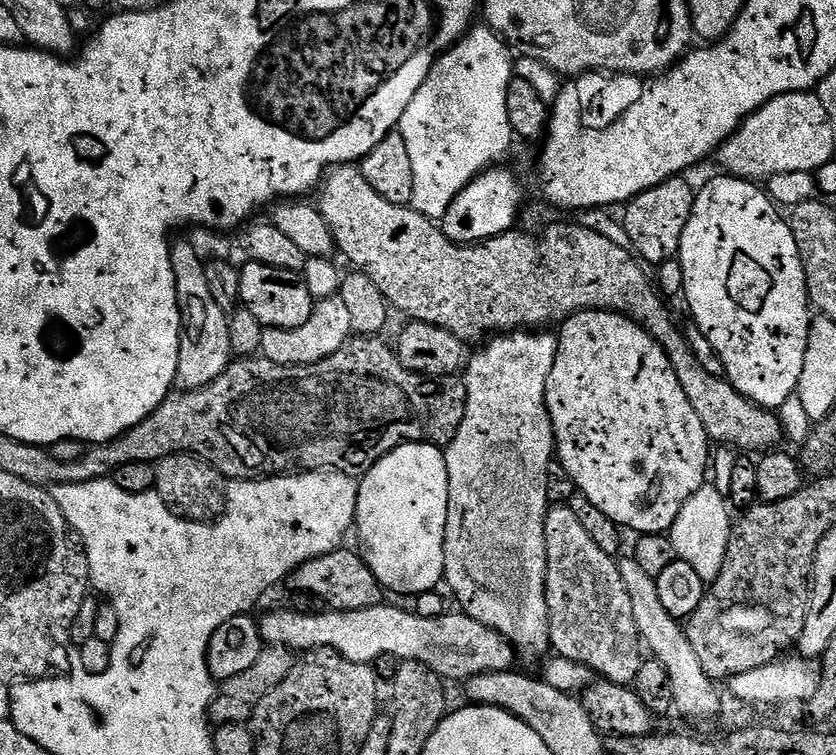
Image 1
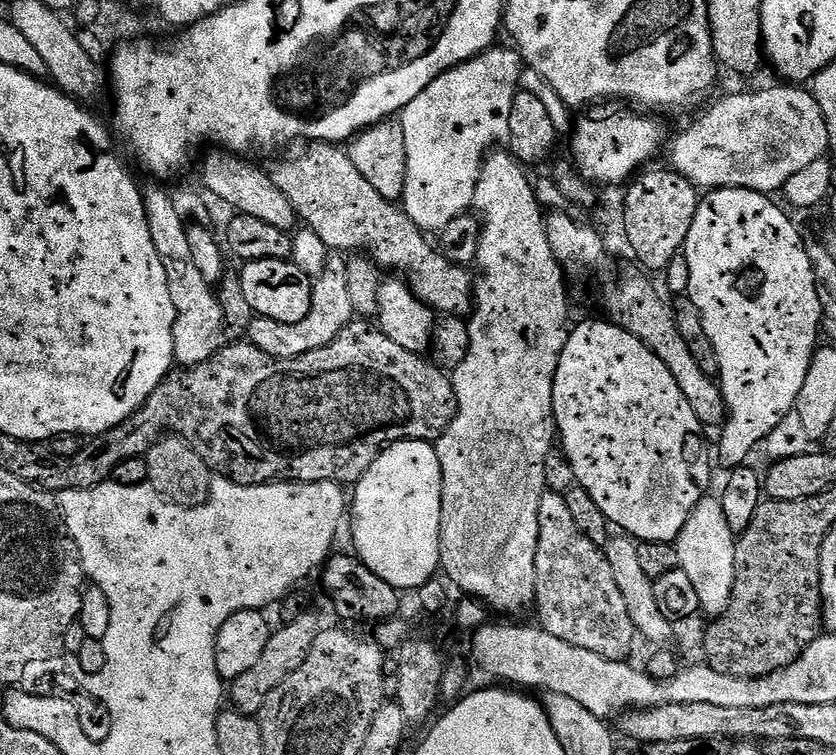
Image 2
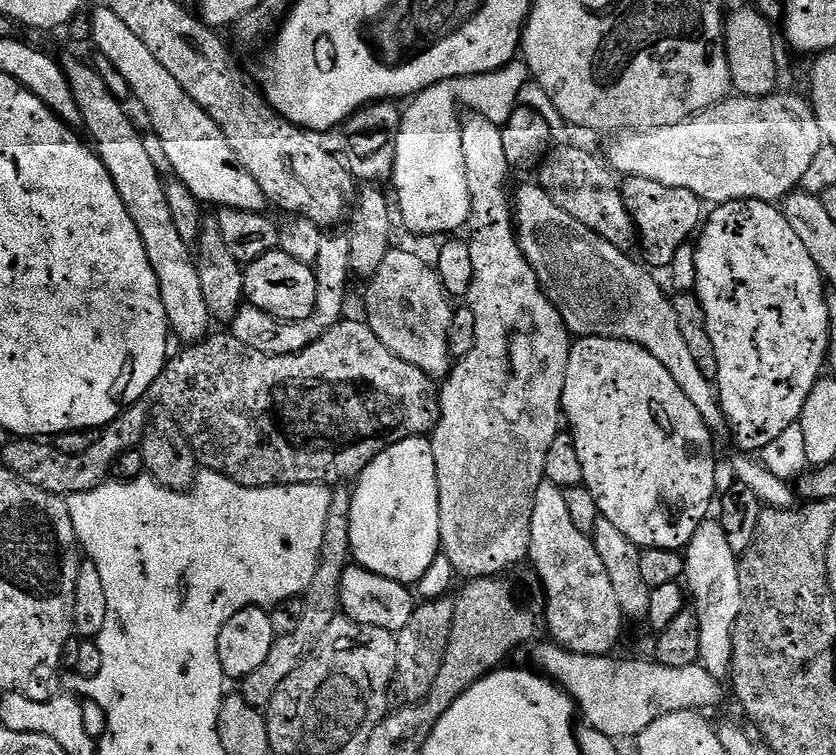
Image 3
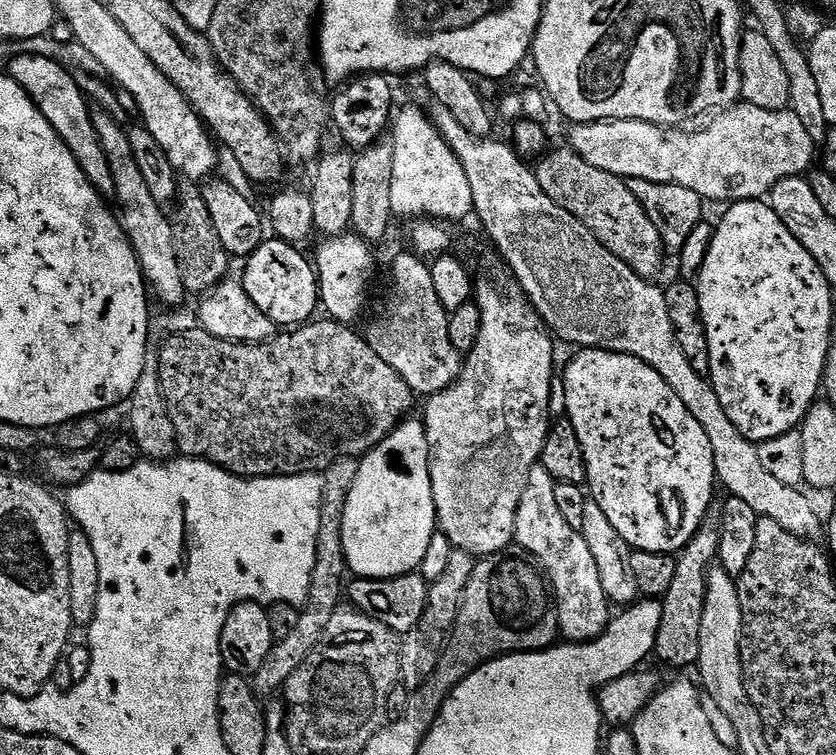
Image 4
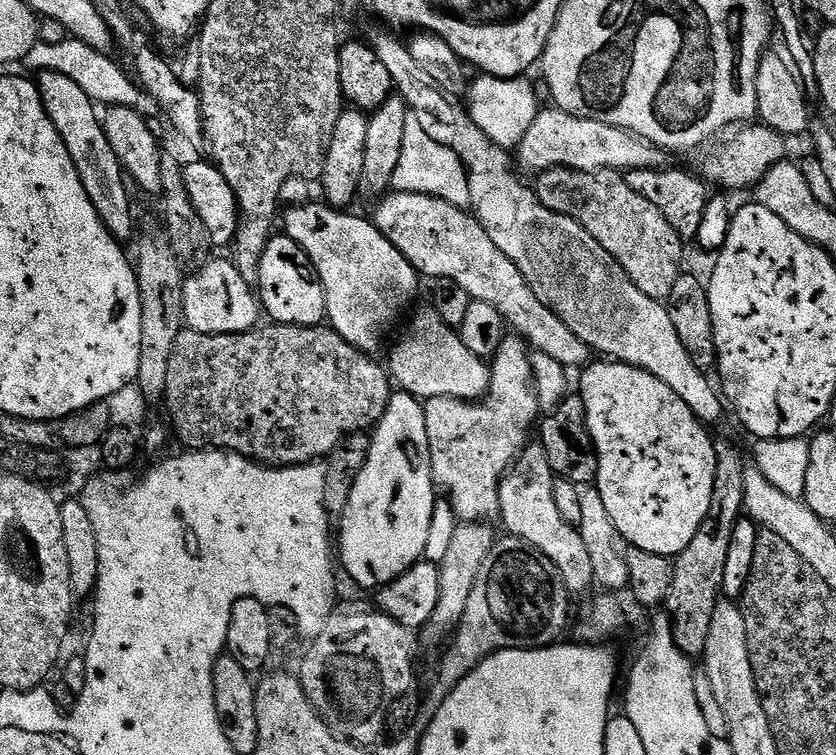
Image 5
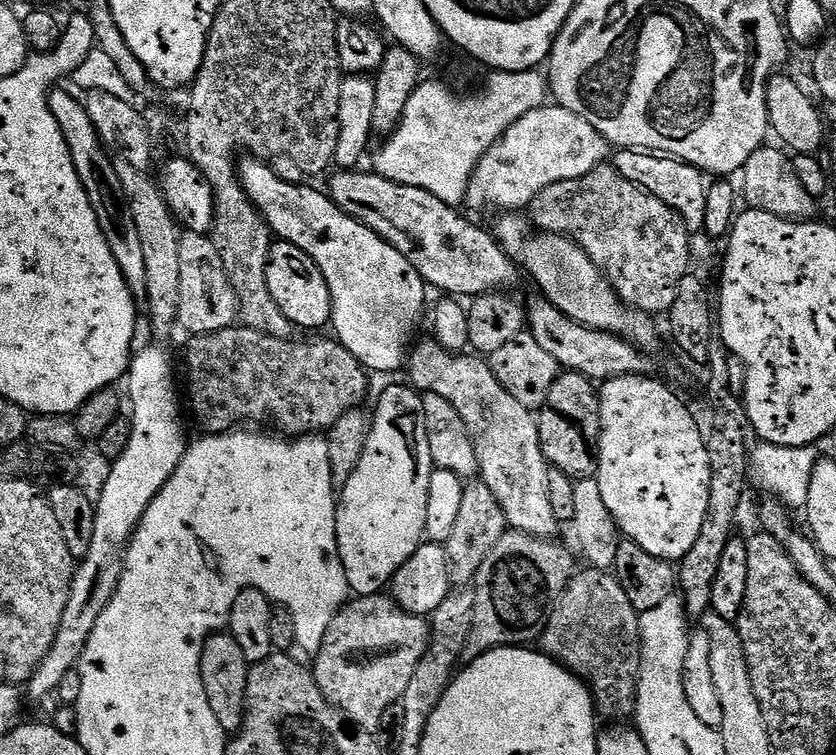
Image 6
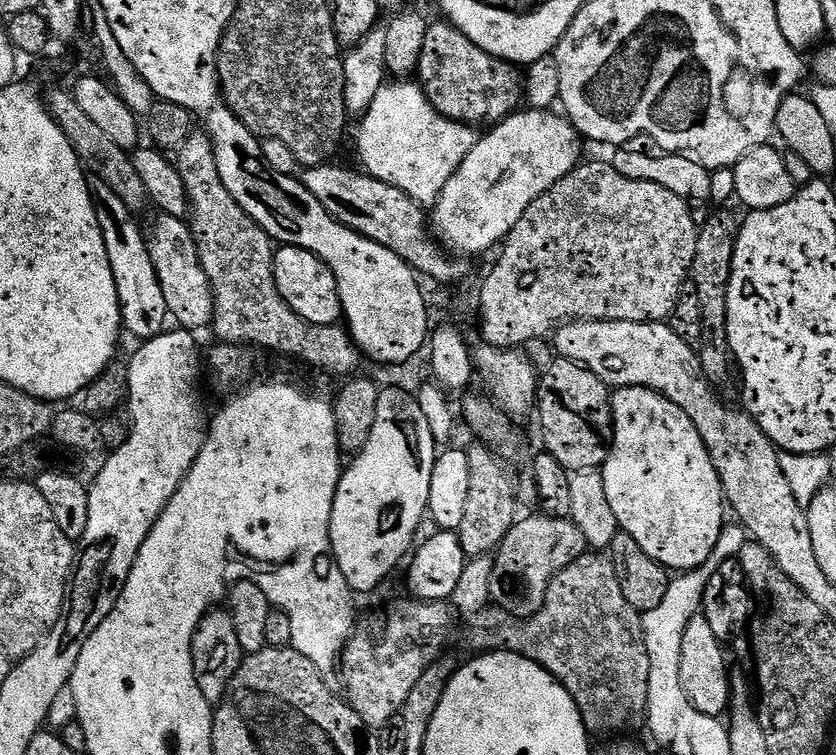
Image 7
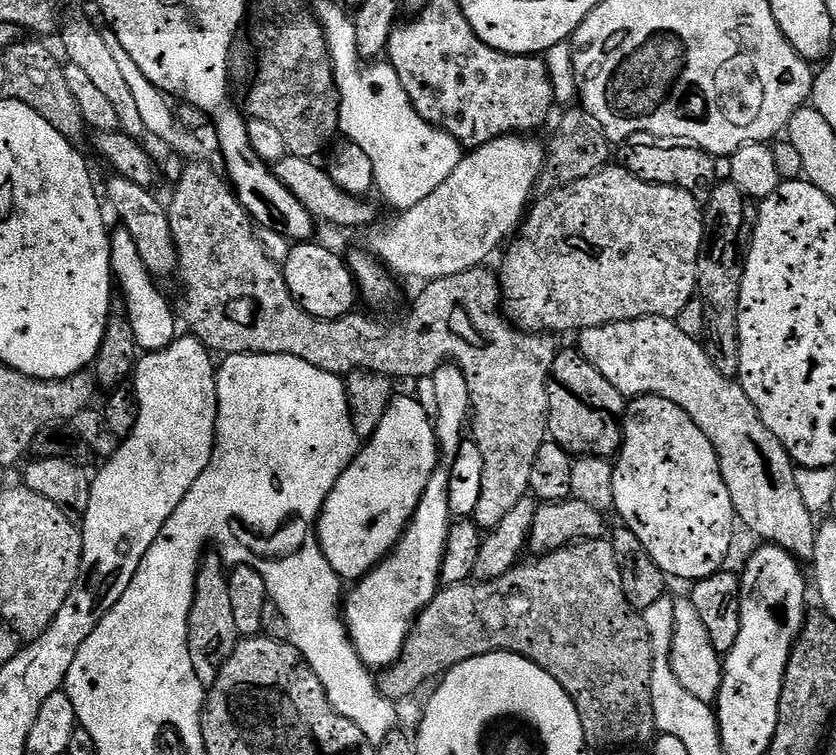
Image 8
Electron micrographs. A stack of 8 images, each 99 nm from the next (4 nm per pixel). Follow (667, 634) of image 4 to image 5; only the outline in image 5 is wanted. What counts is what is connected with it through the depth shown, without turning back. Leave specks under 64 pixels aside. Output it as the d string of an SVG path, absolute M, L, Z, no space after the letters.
M716 444L716 469L714 470L714 494L710 494L710 510L706 510L706 518L702 518L702 526L698 526L698 534L690 538L690 546L675 557L672 569L674 578L670 582L670 594L666 601L666 615L672 623L672 634L678 650L693 658L703 657L706 650L706 638L710 638L710 618L714 618L714 610L721 603L722 574L726 570L726 553L730 551L730 534L734 534L734 522L742 518L744 507L744 469L739 452L732 444Z

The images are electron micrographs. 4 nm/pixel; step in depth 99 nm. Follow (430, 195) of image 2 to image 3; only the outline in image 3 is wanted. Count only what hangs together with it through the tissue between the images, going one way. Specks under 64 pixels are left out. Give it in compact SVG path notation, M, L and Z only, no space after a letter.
M517 58L510 64L489 72L479 72L476 76L461 76L459 80L444 80L425 88L423 92L411 97L412 104L403 109L400 117L400 133L398 134L398 150L394 158L391 187L396 187L398 216L403 219L405 228L414 234L442 234L446 236L469 223L470 186L466 186L466 162L462 154L462 130L460 129L461 109L456 103L461 100L465 109L480 112L496 124L503 126L517 108L519 91L523 84L530 80L528 65L523 59Z

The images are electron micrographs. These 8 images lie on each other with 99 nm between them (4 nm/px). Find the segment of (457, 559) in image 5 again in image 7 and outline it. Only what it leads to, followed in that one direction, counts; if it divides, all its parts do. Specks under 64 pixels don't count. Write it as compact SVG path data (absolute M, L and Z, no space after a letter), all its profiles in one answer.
M487 446L467 449L470 466L470 490L466 497L466 511L462 517L462 526L458 533L460 545L465 557L486 556L495 553L501 542L510 534L517 522L516 500L518 484L506 469L500 465L495 451Z

